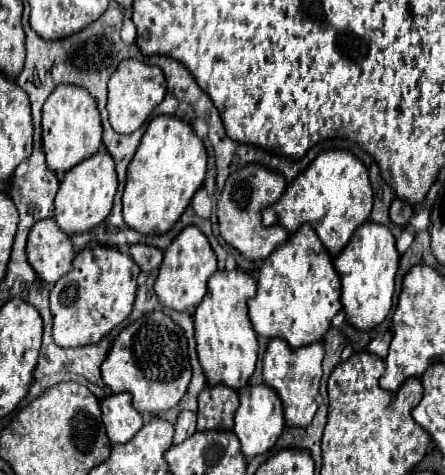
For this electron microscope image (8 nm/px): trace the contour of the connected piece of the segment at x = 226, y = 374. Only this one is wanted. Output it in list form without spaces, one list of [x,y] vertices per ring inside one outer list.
[[[242,270],[216,272],[208,280],[208,294],[194,312],[198,360],[210,386],[224,384],[240,390],[248,384],[258,360],[258,340],[248,318],[248,300],[256,294],[256,282]]]

